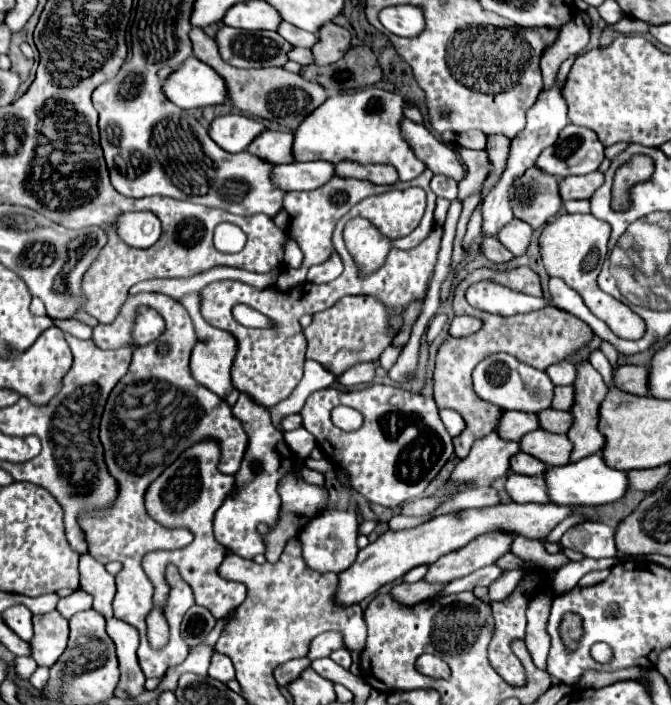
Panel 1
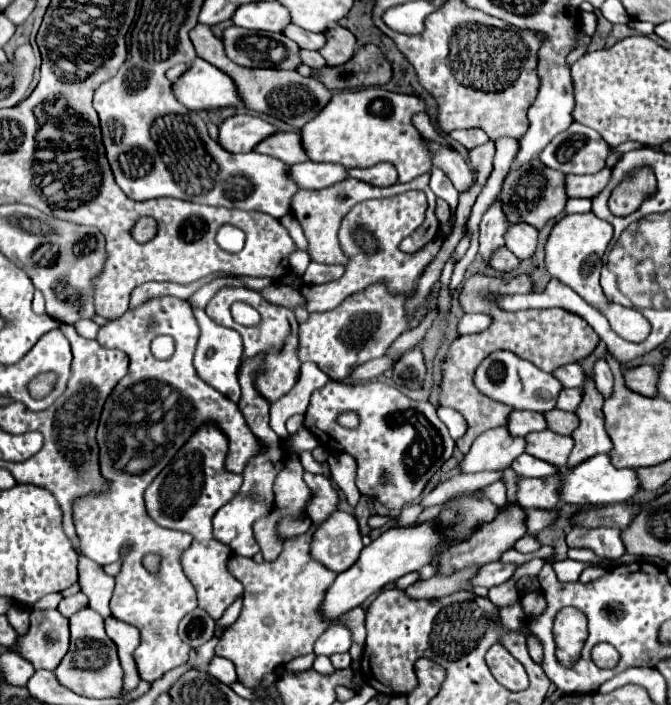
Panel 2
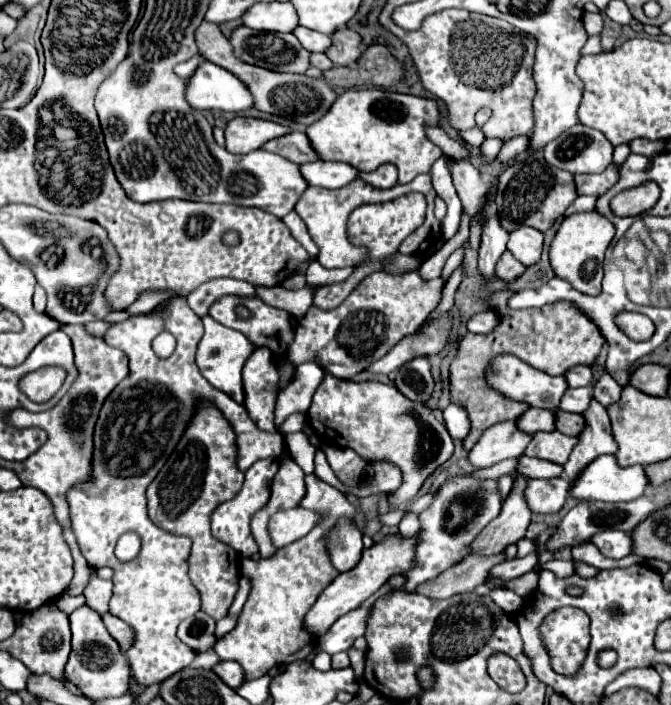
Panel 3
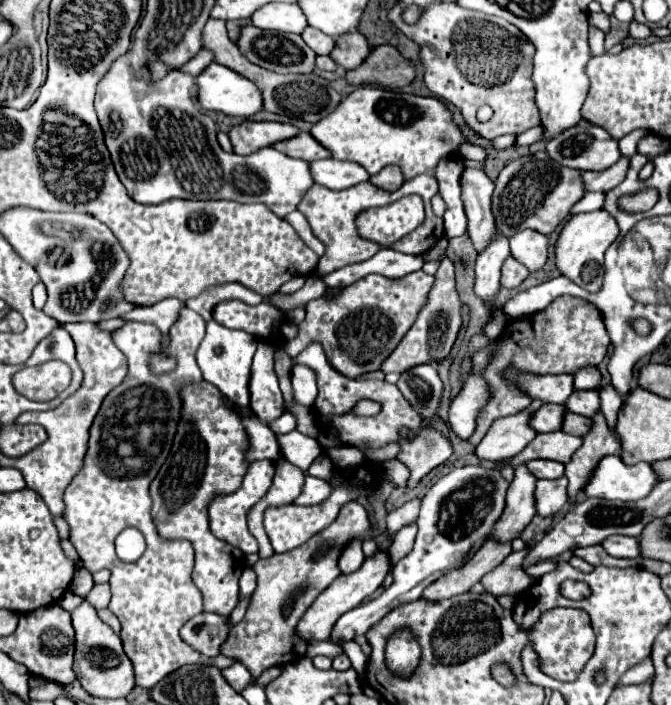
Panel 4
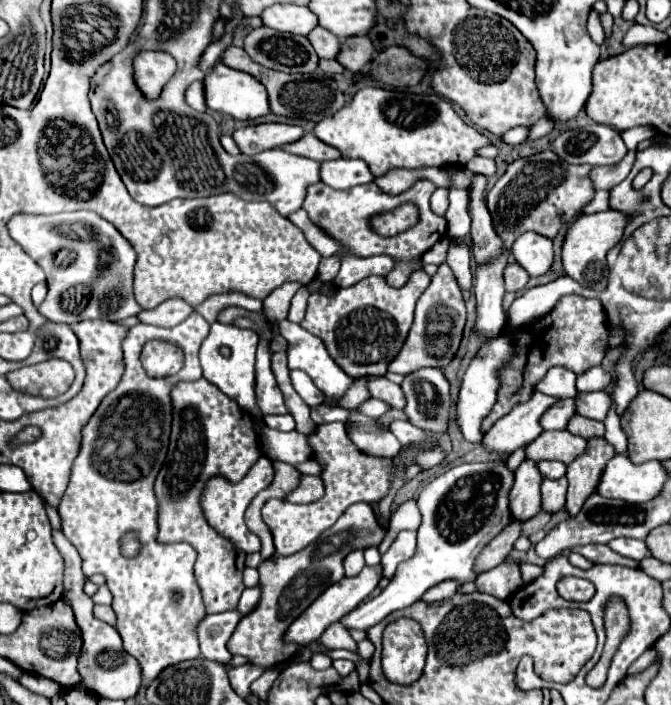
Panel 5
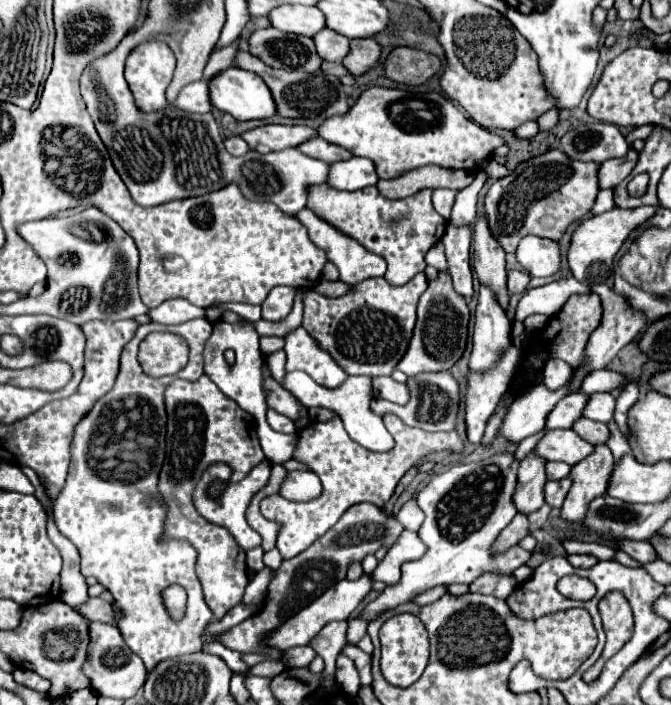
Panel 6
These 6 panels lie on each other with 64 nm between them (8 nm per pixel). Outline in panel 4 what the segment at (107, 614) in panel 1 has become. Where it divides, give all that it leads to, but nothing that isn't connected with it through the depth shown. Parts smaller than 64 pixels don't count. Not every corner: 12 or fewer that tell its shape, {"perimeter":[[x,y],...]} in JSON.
{"perimeter":[[96,584],[86,596],[96,610],[110,602],[110,586]]}

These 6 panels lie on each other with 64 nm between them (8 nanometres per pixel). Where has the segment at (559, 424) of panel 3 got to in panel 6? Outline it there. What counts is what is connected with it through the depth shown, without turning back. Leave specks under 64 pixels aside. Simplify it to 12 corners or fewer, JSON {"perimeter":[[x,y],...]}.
{"perimeter":[[578,420],[572,430],[586,442],[608,442],[610,430],[602,422]]}

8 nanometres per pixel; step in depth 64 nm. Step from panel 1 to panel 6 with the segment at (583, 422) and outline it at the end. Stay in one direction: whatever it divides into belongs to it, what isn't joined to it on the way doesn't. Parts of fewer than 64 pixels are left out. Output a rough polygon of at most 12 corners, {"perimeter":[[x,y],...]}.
{"perimeter":[[596,446],[572,466],[572,488],[560,518],[584,520],[588,504],[606,494],[614,460]]}

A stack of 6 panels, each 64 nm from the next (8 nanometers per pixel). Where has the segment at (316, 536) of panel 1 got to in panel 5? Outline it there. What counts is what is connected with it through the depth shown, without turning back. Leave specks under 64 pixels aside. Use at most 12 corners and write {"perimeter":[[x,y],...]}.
{"perimeter":[[360,550],[344,560],[346,576],[356,576],[364,568],[364,556]]}

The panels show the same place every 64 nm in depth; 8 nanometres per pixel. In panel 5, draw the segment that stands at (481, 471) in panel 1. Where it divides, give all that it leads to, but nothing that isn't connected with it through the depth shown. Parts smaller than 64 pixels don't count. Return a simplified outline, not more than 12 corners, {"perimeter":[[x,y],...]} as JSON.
{"perimeter":[[534,392],[500,418],[482,444],[508,452],[542,434],[540,416],[552,396]]}

